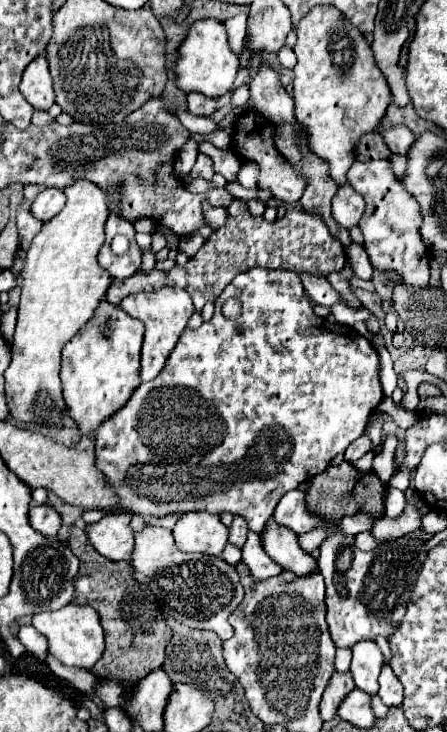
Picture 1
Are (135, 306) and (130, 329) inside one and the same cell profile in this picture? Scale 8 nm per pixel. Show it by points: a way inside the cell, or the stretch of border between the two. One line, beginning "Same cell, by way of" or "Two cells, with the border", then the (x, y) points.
Two cells, with the border (119, 305), (131, 318), (136, 318), (143, 322), (145, 327), (139, 370), (139, 378), (142, 383)

